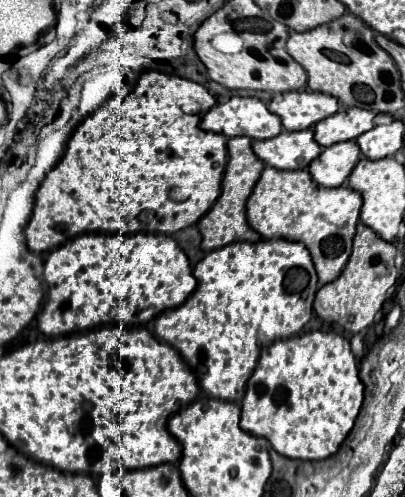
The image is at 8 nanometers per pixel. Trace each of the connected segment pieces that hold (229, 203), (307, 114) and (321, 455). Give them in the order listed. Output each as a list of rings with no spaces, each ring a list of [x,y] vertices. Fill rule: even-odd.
[[[236,136],[236,138],[228,140],[228,164],[226,164],[226,172],[222,176],[220,196],[216,198],[212,208],[196,222],[196,226],[202,234],[200,248],[204,252],[216,250],[230,242],[258,242],[260,240],[260,236],[246,222],[246,200],[248,200],[256,180],[260,178],[262,170],[264,170],[264,162],[254,156],[252,140],[248,140],[246,136]]]
[[[312,90],[282,92],[276,94],[268,104],[268,110],[280,116],[282,126],[286,130],[310,128],[322,118],[328,118],[338,112],[338,108],[340,104],[334,96]]]
[[[306,332],[262,348],[260,360],[246,384],[246,394],[242,398],[240,428],[248,434],[266,438],[272,448],[286,458],[324,460],[338,450],[346,434],[352,430],[362,406],[362,394],[364,384],[358,378],[358,364],[350,350],[350,342],[334,332]]]

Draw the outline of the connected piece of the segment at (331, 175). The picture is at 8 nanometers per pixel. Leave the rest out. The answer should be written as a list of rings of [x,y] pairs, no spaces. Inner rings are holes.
[[[348,140],[344,144],[334,144],[332,148],[324,148],[322,154],[312,160],[308,172],[312,180],[320,186],[334,188],[342,186],[344,180],[350,176],[356,160],[360,158],[360,148]]]

